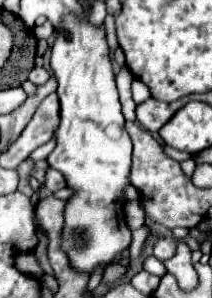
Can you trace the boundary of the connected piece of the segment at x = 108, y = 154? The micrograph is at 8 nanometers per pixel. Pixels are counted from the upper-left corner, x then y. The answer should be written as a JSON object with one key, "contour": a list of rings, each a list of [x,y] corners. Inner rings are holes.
{"contour":[[[67,16],[57,30],[55,44],[51,48],[51,70],[57,78],[57,96],[61,102],[59,110],[59,128],[55,130],[55,148],[47,156],[47,164],[63,172],[67,188],[73,190],[71,198],[65,204],[65,224],[61,230],[61,250],[67,254],[69,264],[75,272],[93,274],[101,264],[113,264],[119,260],[121,252],[131,244],[131,228],[125,220],[125,188],[131,184],[131,138],[125,130],[125,118],[121,114],[119,94],[115,88],[115,72],[111,68],[109,46],[105,40],[105,30],[95,28],[87,18],[77,20]]]}

